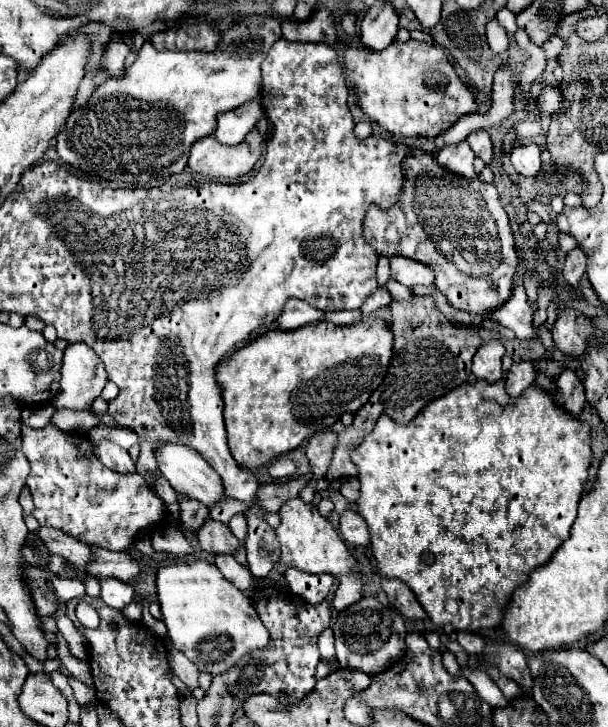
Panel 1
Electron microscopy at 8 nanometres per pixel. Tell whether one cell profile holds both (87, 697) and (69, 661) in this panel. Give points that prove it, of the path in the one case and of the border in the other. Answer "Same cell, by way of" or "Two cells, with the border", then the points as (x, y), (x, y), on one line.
Two cells, with the border (70, 676), (76, 677), (78, 681), (81, 681), (82, 683), (84, 683), (84, 685), (88, 685), (88, 687), (94, 686)

